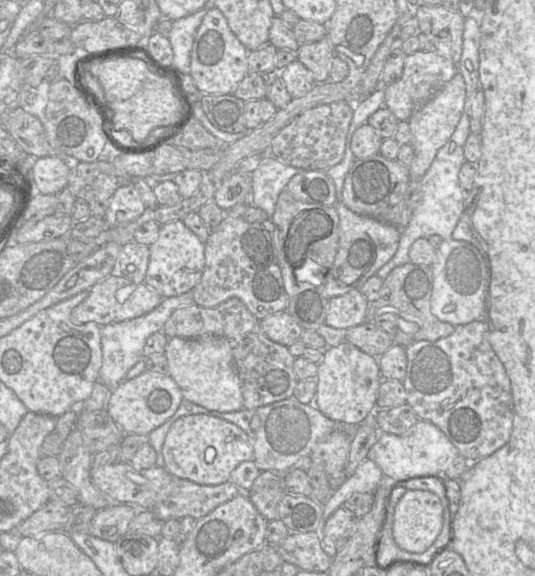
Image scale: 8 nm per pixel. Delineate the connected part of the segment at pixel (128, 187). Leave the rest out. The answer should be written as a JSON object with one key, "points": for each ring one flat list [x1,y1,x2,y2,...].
{"points":[[123,184,115,191,104,219,109,225,127,224,137,219,145,209,133,184]]}

